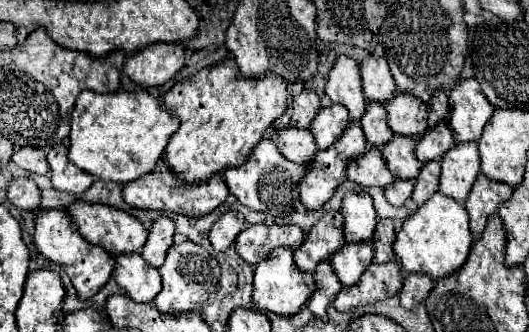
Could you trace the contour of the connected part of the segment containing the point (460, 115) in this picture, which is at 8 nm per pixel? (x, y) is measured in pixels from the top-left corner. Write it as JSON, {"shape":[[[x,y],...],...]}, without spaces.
{"shape":[[[462,79],[450,91],[450,129],[456,143],[478,141],[484,133],[484,125],[494,113],[476,79]]]}

